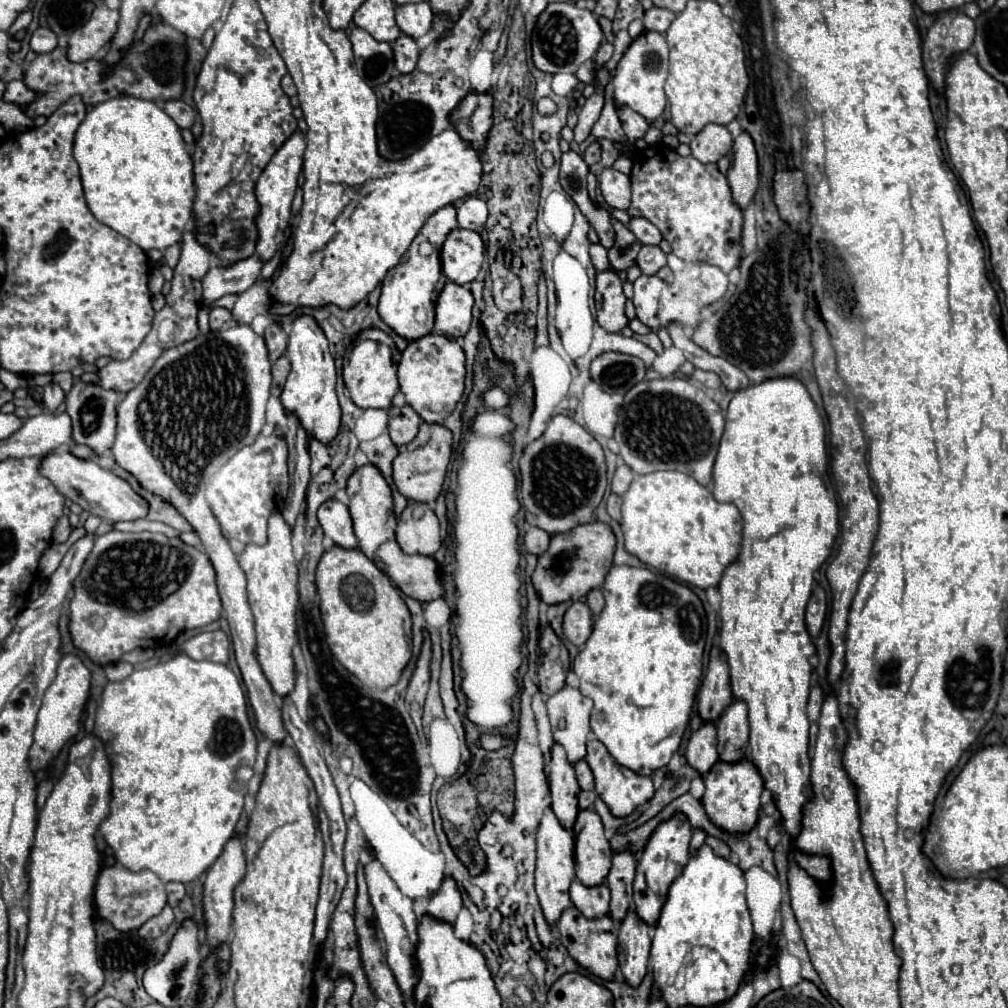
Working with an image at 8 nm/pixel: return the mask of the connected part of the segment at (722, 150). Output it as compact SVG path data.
M710 123L692 137L690 149L700 163L716 163L732 149L732 135L724 125Z

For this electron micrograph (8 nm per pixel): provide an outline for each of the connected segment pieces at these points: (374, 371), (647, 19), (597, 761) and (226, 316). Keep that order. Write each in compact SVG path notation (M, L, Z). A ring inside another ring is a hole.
M376 327L360 331L360 335L356 335L356 339L352 341L352 347L348 347L348 351L344 355L342 377L344 377L344 383L350 391L352 401L358 407L388 409L392 403L392 397L398 393L392 337L386 335L384 331L376 329Z
M652 7L648 13L644 13L644 27L646 31L656 31L656 33L666 33L672 19L676 19L676 13L668 9L658 9Z
M590 739L588 741L588 753L586 753L586 763L590 765L592 773L594 773L594 783L596 783L596 793L598 797L608 805L610 813L614 817L628 817L636 807L644 805L646 801L652 799L654 795L654 785L650 777L640 777L634 771L618 765L612 755L606 751L606 747L598 741L598 739Z
M212 307L210 309L210 327L212 327L212 331L218 331L230 319L232 319L232 315L230 315L228 309L224 309L224 307Z

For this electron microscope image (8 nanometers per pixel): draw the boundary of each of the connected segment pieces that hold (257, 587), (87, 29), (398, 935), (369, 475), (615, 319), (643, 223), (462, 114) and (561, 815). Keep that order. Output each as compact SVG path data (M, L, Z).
M280 513L268 521L268 543L246 545L238 557L242 571L248 579L248 603L256 621L256 659L278 697L290 695L294 689L296 673L292 649L296 645L296 607L298 607L298 567L290 543L290 527Z
M106 5L94 9L90 21L76 29L68 39L68 61L84 63L94 59L98 51L102 51L108 41L114 37L118 27L118 11L110 11Z
M372 853L372 859L368 865L364 865L364 875L366 875L366 883L368 883L368 893L370 893L370 903L374 909L374 919L378 925L380 935L386 941L386 961L402 989L402 993L412 999L412 989L418 981L418 969L416 969L416 959L414 959L414 949L416 949L416 915L412 909L412 899L408 899L404 893L400 893L400 889L396 887L396 883L390 879L390 875L384 871L384 867L380 867L380 861L376 859L376 855Z
M372 463L356 467L356 471L350 475L346 493L350 497L350 515L354 521L354 535L358 539L358 549L368 555L382 571L386 571L396 587L420 601L428 603L434 599L440 599L446 595L442 579L440 579L440 567L434 557L424 557L424 555L406 555L400 551L396 537L394 537L394 527L396 527L396 515L394 515L394 501L392 501L392 491L386 479L380 475L378 467L372 467Z
M608 269L596 275L596 315L600 327L608 333L620 333L628 319L624 315L626 297L622 293L622 281L616 271Z
M642 217L630 221L630 231L632 231L632 233L638 237L638 241L644 243L644 245L660 245L660 241L662 241L660 231L658 231L648 219L642 219Z
M468 93L454 109L448 121L460 139L472 143L476 151L486 149L486 135L492 127L492 93Z
M560 745L552 747L552 767L550 767L550 799L552 811L564 829L572 829L578 815L578 793L580 787L576 783L574 767L566 759L566 751Z

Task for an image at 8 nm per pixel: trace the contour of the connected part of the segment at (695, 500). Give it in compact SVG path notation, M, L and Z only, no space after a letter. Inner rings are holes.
M656 471L634 479L624 493L622 533L626 551L644 565L700 589L718 587L724 571L738 559L742 517L732 503L714 501L712 493L680 471Z

